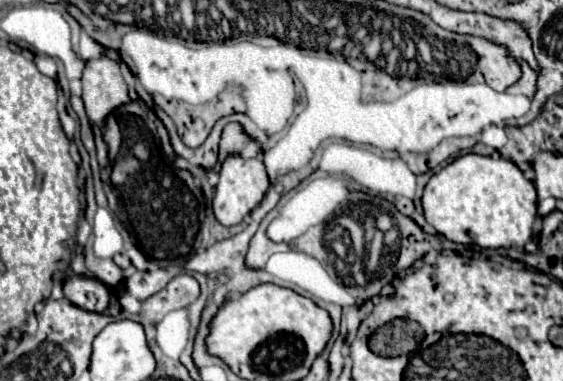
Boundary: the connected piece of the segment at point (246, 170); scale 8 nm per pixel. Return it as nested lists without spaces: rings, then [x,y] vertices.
[[[228,156],[222,164],[220,170],[220,182],[216,186],[216,196],[214,196],[214,214],[218,218],[218,222],[222,226],[236,226],[244,220],[244,216],[250,214],[250,210],[254,210],[260,200],[264,198],[270,182],[268,182],[268,174],[266,168],[260,160],[244,160],[240,156]]]

